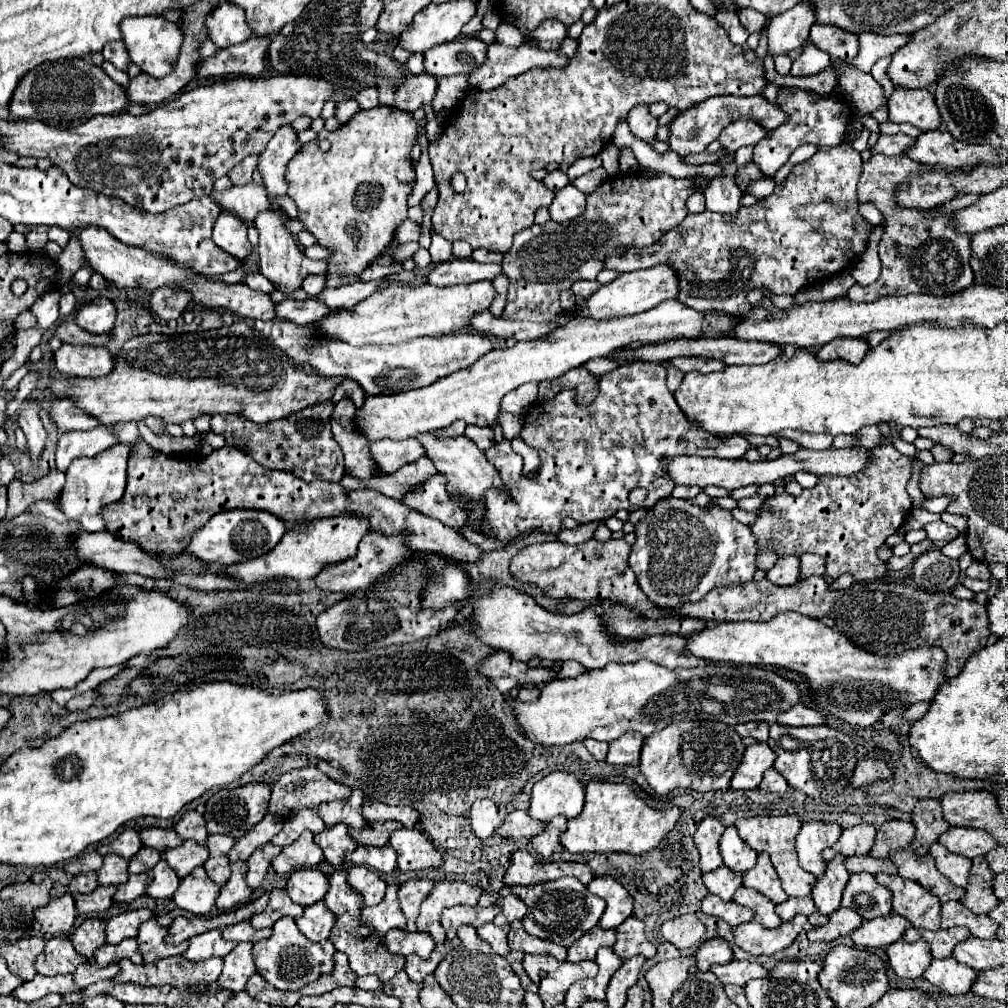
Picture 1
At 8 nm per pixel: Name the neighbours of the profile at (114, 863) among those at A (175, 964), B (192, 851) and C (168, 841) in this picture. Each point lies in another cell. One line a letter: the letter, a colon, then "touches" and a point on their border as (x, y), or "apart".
A: apart
B: apart
C: apart

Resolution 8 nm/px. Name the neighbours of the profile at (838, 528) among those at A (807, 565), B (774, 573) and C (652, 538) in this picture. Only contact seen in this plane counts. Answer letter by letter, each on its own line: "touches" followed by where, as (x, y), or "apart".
A: touches (817, 555)
B: touches (789, 554)
C: touches (755, 537)

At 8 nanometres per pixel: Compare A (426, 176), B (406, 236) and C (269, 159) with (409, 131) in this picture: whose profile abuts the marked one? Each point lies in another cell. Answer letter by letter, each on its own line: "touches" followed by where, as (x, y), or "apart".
A: touches (413, 187)
B: touches (397, 226)
C: touches (286, 169)

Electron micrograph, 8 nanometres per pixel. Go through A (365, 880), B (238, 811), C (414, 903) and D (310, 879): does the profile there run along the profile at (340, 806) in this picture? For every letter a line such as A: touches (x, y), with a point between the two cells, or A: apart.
A: apart
B: apart
C: apart
D: apart

